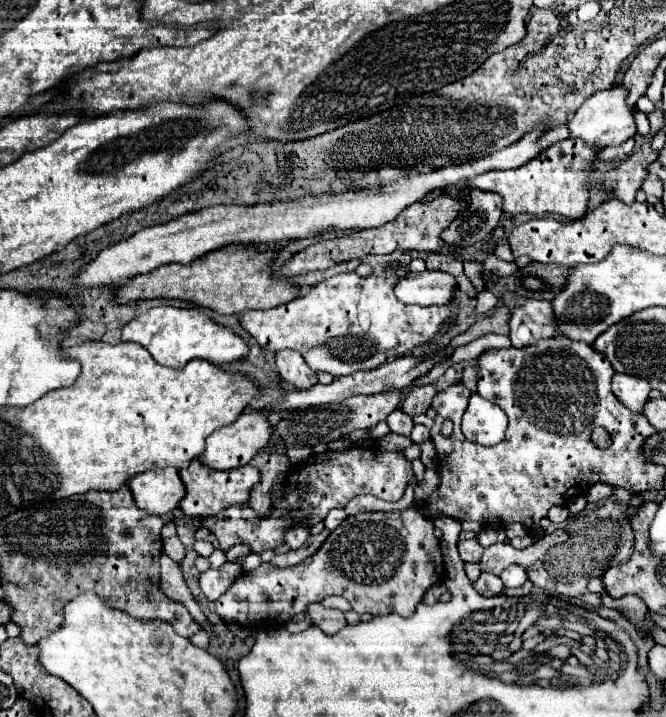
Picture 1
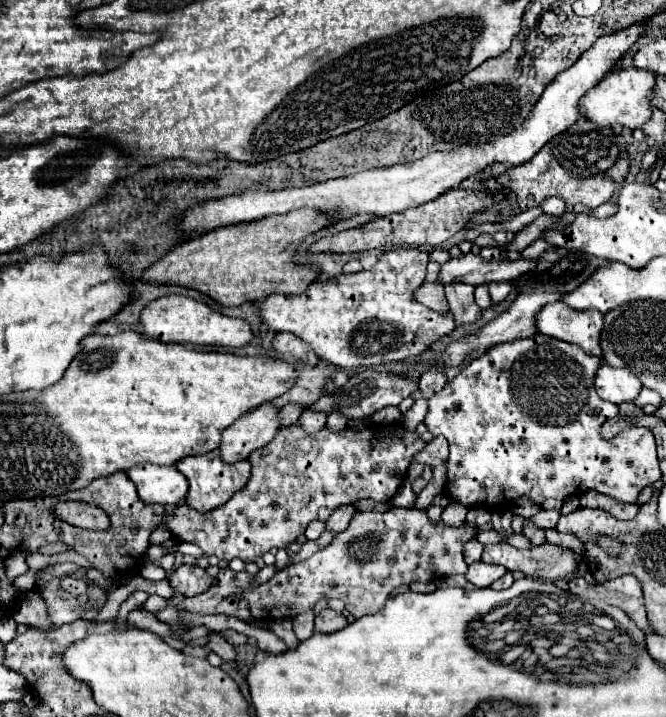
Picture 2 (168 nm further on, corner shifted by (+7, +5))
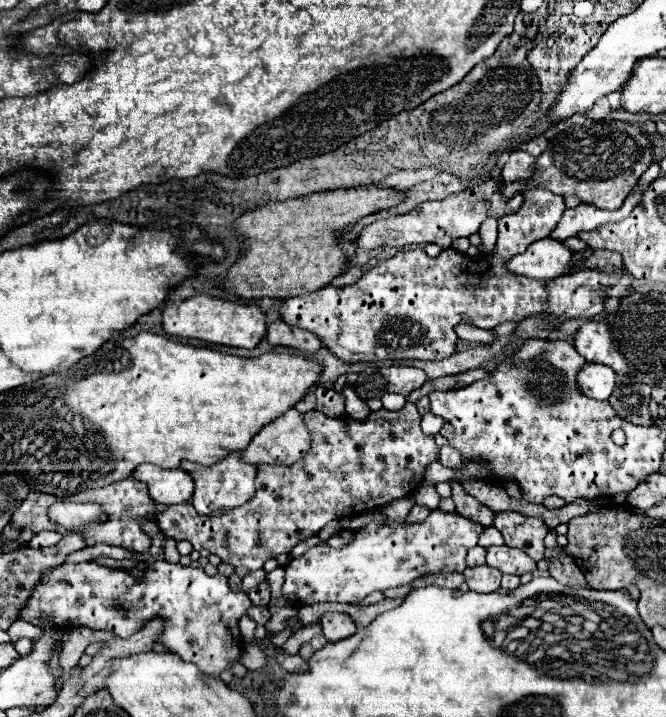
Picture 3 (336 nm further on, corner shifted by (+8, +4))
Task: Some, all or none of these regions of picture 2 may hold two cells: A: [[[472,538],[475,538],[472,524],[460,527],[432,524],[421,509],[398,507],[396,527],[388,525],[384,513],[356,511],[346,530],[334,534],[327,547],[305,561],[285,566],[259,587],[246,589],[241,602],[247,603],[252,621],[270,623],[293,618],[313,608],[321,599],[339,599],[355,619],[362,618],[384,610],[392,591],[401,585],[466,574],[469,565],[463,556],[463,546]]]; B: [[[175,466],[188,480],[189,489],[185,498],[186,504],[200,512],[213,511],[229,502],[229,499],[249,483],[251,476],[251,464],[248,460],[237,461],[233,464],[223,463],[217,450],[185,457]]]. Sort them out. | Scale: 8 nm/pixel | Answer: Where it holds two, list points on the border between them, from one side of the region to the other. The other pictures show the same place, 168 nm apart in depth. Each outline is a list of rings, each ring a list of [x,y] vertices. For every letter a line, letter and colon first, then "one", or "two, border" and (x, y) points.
A: one
B: one

